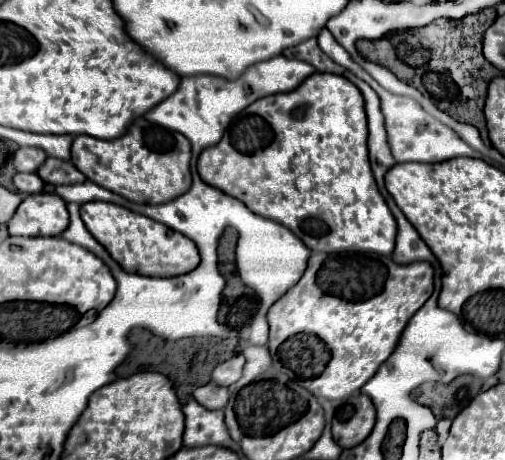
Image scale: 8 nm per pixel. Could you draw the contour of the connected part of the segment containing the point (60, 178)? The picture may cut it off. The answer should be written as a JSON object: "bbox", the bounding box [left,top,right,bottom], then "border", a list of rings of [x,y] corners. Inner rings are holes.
{"bbox":[38,157,86,185],"border":[[[48,157],[46,165],[42,165],[42,169],[38,169],[38,175],[46,183],[52,183],[52,185],[86,181],[86,177],[70,161],[62,161],[62,159],[56,159],[56,157]]]}

